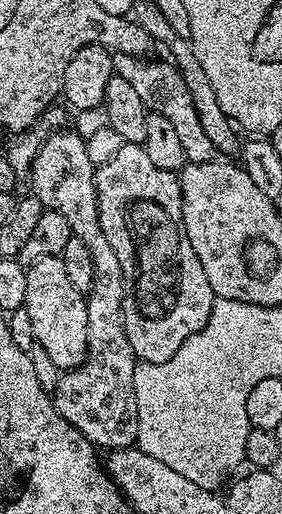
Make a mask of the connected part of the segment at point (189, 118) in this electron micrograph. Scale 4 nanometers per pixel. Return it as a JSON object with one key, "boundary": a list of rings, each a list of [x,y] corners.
{"boundary":[[[129,54],[121,55],[113,57],[113,71],[125,78],[131,84],[132,90],[136,90],[136,94],[140,94],[143,105],[149,111],[160,114],[164,118],[168,118],[168,122],[172,122],[172,130],[176,130],[176,138],[180,138],[183,157],[187,161],[196,162],[195,165],[198,166],[213,161],[216,156],[216,149],[212,142],[208,140],[208,136],[204,134],[197,114],[194,113],[192,100],[190,100],[181,77],[174,66],[170,62],[157,64],[156,61],[150,60],[151,58],[139,58]]]}

